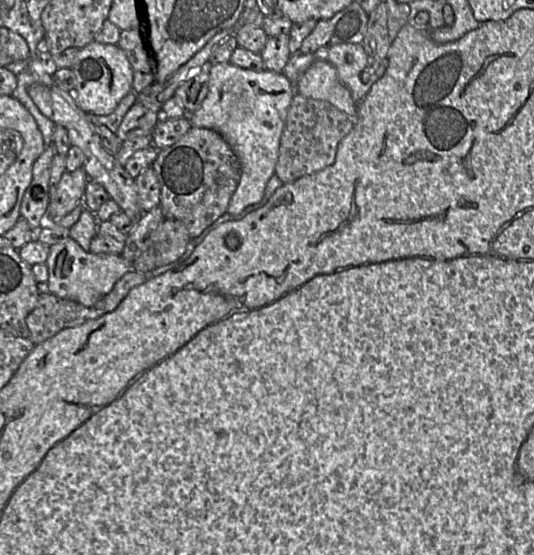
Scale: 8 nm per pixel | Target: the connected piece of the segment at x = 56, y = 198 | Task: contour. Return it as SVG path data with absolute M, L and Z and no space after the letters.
M83 167L75 171L65 171L51 197L47 210L47 222L57 221L83 204L86 184L89 181Z

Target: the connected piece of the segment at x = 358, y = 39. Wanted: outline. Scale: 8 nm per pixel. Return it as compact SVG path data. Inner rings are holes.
M353 1L332 18L318 20L314 30L303 41L300 51L310 54L321 47L336 44L361 44L367 21L368 15Z

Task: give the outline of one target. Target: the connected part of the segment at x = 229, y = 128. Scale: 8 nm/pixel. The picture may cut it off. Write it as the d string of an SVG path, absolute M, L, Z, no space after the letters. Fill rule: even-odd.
M220 63L207 67L209 71L208 93L200 107L193 112L191 126L211 129L219 133L237 156L241 168L240 181L227 208L228 214L236 215L262 199L266 184L275 172L280 138L285 126L287 111L295 95L295 86L282 72L267 69L253 71L231 63Z

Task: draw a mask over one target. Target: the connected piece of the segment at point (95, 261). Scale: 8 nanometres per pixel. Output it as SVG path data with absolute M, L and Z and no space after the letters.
M71 237L50 246L45 263L49 272L45 290L57 297L75 301L86 307L92 307L106 296L117 281L132 269L132 264L121 255L87 252Z

